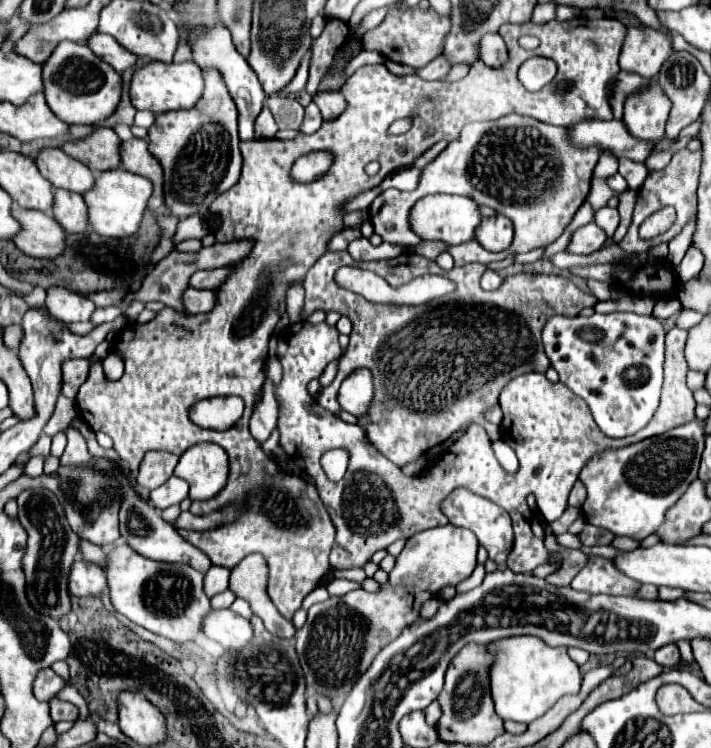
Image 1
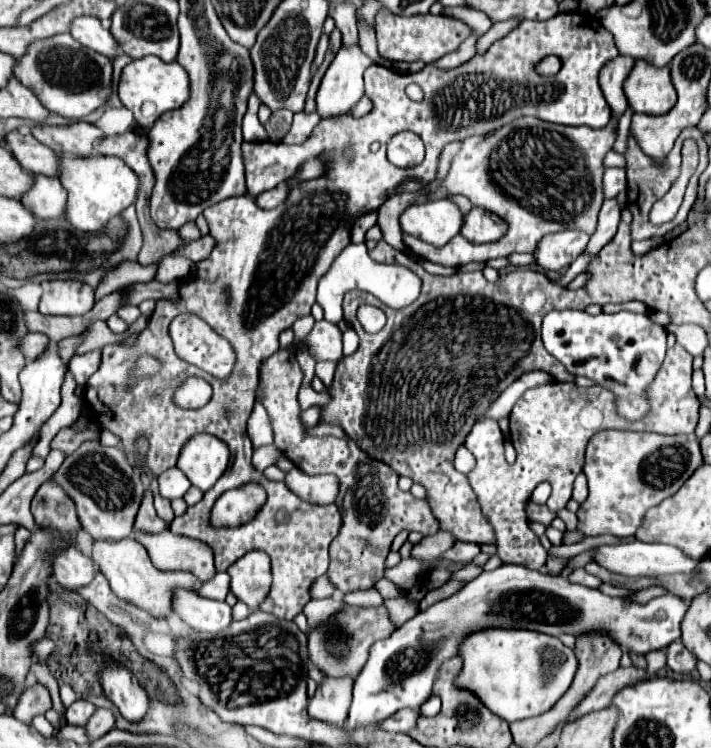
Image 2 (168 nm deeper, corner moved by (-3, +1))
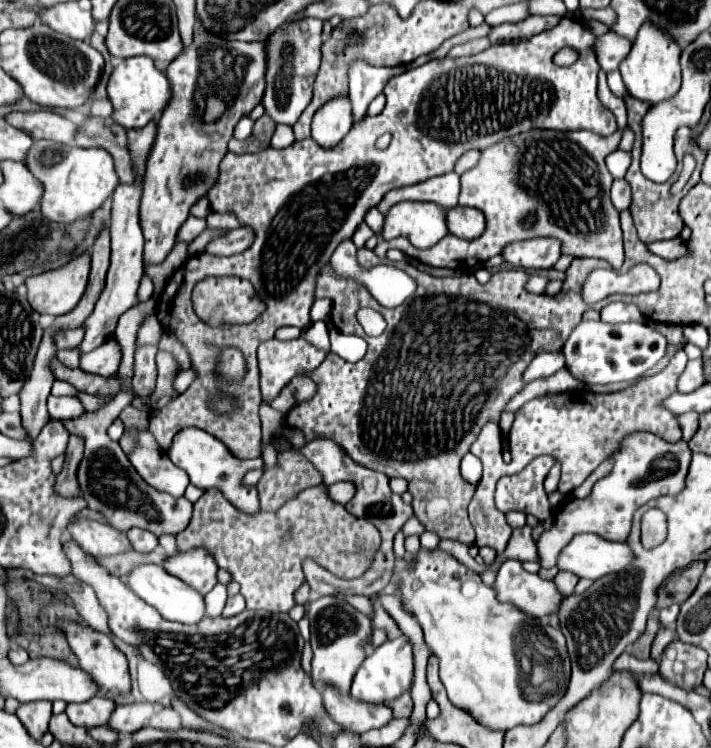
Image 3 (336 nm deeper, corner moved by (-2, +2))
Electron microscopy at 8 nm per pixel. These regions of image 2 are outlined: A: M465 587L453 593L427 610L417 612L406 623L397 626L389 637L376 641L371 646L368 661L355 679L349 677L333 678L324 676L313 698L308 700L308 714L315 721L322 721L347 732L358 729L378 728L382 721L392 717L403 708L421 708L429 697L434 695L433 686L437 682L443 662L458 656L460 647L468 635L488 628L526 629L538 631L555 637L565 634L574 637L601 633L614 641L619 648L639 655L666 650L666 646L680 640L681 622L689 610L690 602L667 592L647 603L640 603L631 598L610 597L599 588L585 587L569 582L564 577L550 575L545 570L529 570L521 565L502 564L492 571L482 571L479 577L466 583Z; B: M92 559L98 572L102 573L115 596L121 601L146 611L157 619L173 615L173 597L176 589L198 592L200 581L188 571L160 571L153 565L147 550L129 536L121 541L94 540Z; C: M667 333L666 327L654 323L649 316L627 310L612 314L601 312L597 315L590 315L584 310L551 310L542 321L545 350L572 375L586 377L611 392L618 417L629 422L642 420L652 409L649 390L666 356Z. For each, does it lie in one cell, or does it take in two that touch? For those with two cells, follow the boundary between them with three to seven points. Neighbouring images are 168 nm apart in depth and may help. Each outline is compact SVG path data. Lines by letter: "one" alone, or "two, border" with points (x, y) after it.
A: two, border (354, 679), (351, 687), (351, 701), (343, 724), (344, 727)
B: one
C: one

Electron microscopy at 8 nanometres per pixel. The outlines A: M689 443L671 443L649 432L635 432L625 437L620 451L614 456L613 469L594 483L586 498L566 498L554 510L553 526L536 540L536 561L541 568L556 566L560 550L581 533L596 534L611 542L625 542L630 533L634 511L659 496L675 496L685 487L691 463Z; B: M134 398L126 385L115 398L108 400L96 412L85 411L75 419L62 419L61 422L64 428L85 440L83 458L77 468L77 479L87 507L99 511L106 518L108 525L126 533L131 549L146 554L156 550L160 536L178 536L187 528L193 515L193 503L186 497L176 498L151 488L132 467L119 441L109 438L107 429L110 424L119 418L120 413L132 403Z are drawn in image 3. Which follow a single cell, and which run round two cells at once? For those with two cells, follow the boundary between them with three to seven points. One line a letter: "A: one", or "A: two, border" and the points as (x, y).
A: one
B: two, border (124, 532), (135, 526), (151, 531), (158, 537)

